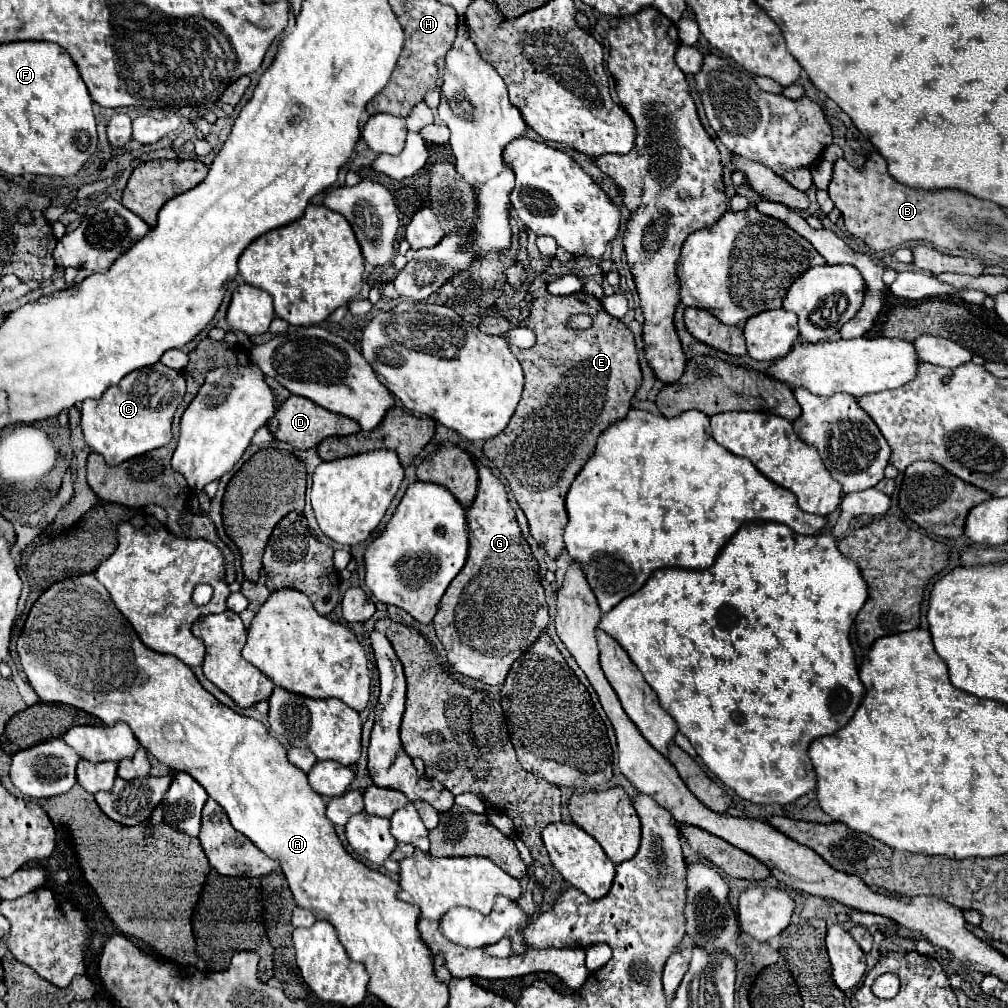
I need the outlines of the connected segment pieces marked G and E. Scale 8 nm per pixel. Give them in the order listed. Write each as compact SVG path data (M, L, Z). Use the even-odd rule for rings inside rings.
M476 460L476 468L478 492L474 504L470 504L470 508L466 510L466 520L470 526L468 560L462 572L452 580L450 588L446 590L446 596L442 596L434 618L434 628L456 672L476 678L484 684L504 684L514 660L518 660L518 656L522 656L522 652L526 652L526 648L530 648L530 644L538 640L538 634L548 628L550 616L538 574L538 562L520 532L516 514L508 502L506 488L480 460Z
M536 276L534 282L528 286L528 294L532 296L532 306L530 316L522 322L522 326L530 328L536 334L536 344L530 350L510 346L512 354L524 368L522 400L506 430L500 432L500 436L486 440L482 452L508 478L514 498L528 518L530 534L534 536L534 540L548 550L550 558L558 558L558 554L564 550L564 528L568 522L564 496L574 476L594 452L596 438L602 434L602 430L628 414L630 400L642 382L642 372L634 334L620 318L610 316L596 296L584 290L570 296L552 296L540 276ZM576 314L590 316L592 326L586 330L568 328L568 318Z

